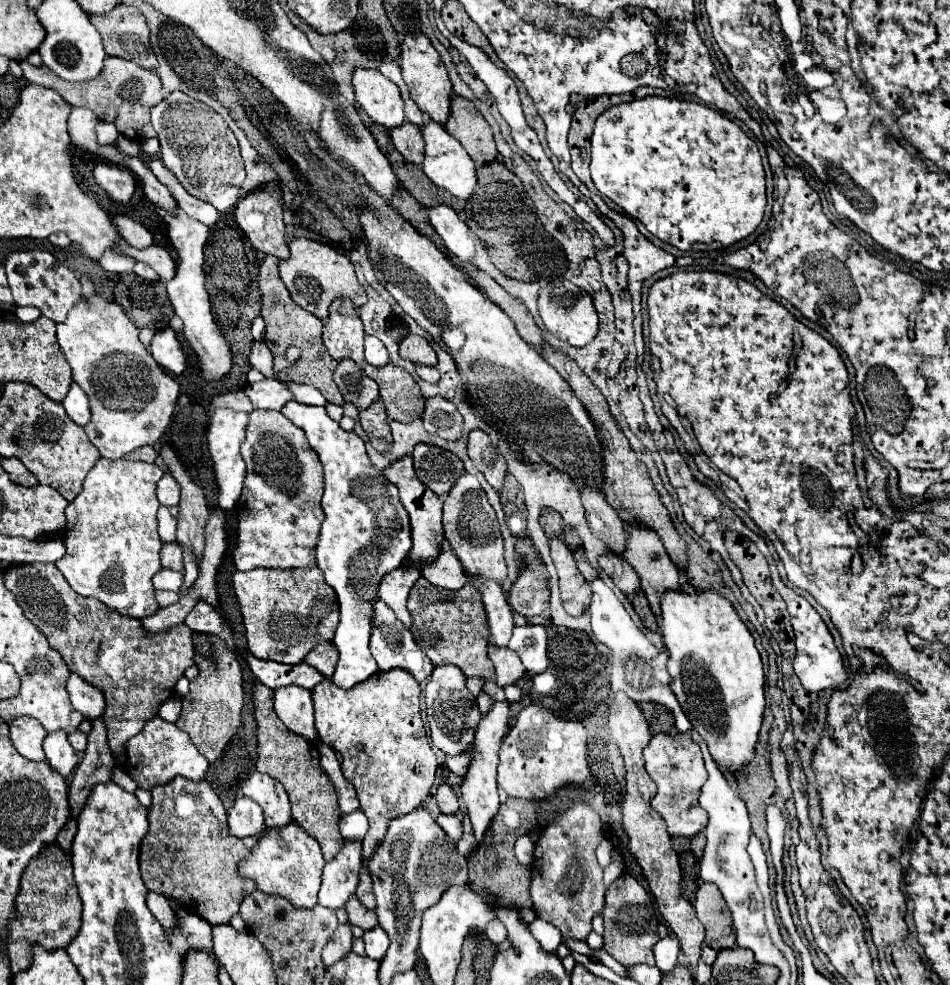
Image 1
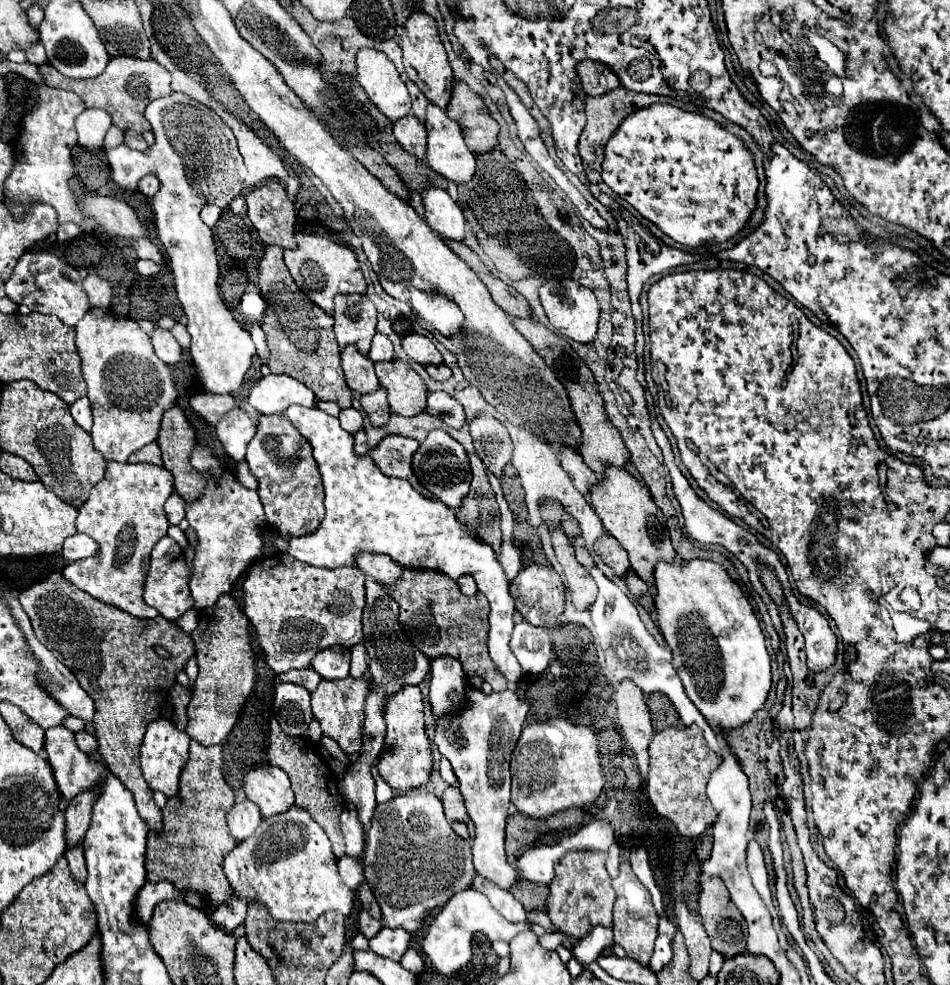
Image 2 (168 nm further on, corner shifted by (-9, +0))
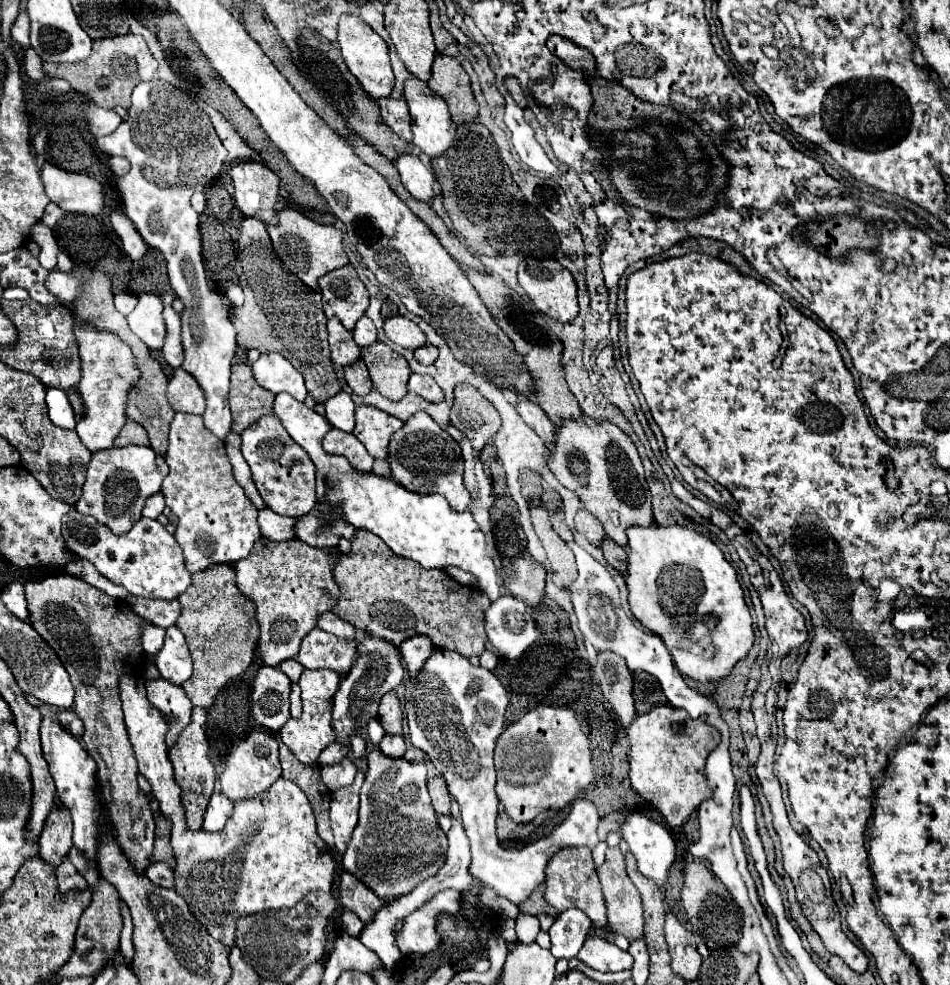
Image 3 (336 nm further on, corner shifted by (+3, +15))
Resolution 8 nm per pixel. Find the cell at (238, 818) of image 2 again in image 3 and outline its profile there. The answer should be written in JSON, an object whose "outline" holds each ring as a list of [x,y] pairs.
{"outline":[[[213,793],[207,805],[207,813],[205,813],[205,821],[203,821],[203,829],[205,831],[219,831],[223,829],[223,825],[227,823],[227,819],[233,813],[233,805],[229,797],[225,797],[223,793]]]}

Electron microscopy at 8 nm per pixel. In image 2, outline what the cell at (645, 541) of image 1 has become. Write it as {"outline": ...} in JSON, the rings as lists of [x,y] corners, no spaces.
{"outline":[[[607,466],[603,470],[603,480],[589,488],[591,490],[591,502],[593,510],[601,518],[605,530],[619,540],[623,550],[629,554],[631,568],[637,572],[637,576],[647,582],[651,588],[655,586],[653,580],[653,566],[657,560],[673,562],[675,560],[675,550],[669,540],[669,530],[667,530],[667,520],[659,506],[653,502],[651,492],[647,484],[629,468],[617,468],[617,466]]]}

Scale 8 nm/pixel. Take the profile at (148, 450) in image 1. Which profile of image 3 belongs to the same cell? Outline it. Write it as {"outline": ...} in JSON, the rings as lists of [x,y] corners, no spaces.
{"outline":[[[127,421],[123,433],[119,433],[119,437],[115,439],[115,447],[127,447],[127,445],[145,445],[145,447],[149,445],[147,431],[135,421]]]}

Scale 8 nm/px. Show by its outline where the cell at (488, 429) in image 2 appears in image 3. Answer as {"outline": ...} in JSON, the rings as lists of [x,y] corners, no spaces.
{"outline":[[[461,383],[455,387],[451,425],[467,435],[473,449],[481,451],[499,431],[499,413],[475,387]]]}

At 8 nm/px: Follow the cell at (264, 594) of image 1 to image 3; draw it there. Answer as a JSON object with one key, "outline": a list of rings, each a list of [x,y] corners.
{"outline":[[[261,537],[251,553],[235,563],[237,589],[257,607],[255,619],[261,629],[259,653],[265,665],[277,667],[281,661],[295,657],[301,639],[317,627],[317,619],[337,607],[341,591],[333,577],[333,567],[339,555],[337,547],[319,549],[303,541],[273,543]]]}

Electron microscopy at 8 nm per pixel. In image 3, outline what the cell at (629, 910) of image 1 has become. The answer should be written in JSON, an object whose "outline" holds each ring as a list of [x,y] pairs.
{"outline":[[[619,847],[607,849],[607,857],[605,863],[601,867],[597,867],[601,885],[603,885],[603,895],[607,901],[607,919],[609,919],[609,927],[627,937],[629,941],[635,941],[639,937],[643,937],[643,927],[645,927],[645,919],[643,919],[643,903],[639,897],[637,887],[633,885],[633,881],[629,879],[627,871],[625,871],[625,855],[619,851]]]}

